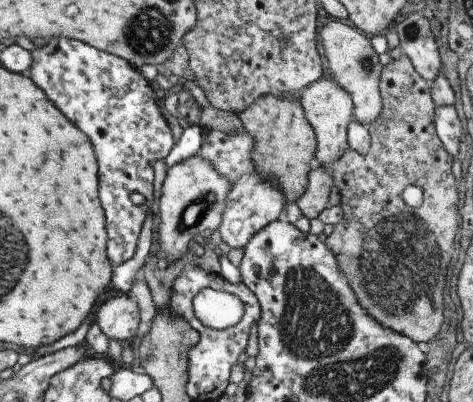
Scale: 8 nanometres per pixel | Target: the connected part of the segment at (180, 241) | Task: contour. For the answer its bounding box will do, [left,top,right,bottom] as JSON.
[156,154,230,266]

